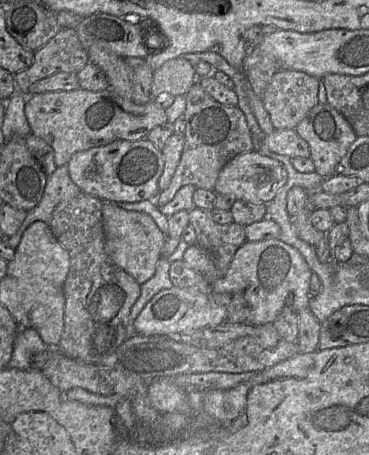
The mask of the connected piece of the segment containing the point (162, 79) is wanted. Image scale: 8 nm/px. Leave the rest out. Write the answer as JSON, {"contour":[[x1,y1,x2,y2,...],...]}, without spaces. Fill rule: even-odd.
{"contour":[[184,58,169,60,155,70,151,95,153,98,161,93,185,96,197,79,195,67,188,60]]}

